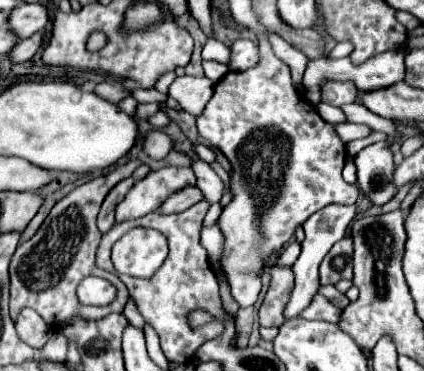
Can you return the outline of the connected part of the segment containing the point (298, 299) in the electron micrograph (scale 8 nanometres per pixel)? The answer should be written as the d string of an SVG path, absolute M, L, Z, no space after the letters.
M327 204L325 208L321 208L319 212L315 212L315 214L303 224L303 228L305 228L305 240L303 240L303 244L301 244L301 246L303 246L301 256L299 256L297 262L293 264L295 288L293 288L291 300L289 300L287 308L285 308L287 320L289 320L289 318L297 318L299 312L301 312L303 308L307 308L309 302L311 302L311 298L317 294L317 288L319 288L319 264L321 264L321 260L327 256L327 252L331 250L331 246L333 246L335 242L339 242L339 240L345 236L347 228L349 228L351 220L357 216L357 212L359 212L359 208L357 208L355 204L351 204L351 206L347 206L347 204Z

